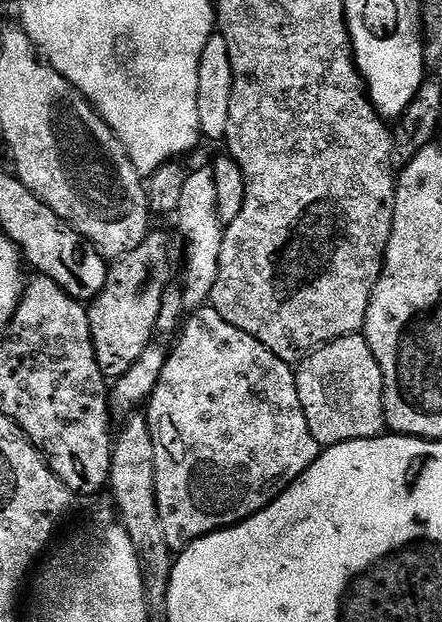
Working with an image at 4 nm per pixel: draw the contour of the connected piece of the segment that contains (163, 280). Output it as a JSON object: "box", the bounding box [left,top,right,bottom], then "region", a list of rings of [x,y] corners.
{"box":[88,229,171,381],"region":[[[157,229],[151,230],[146,240],[136,249],[132,249],[132,253],[128,253],[123,259],[115,259],[109,264],[106,287],[88,307],[96,365],[100,365],[100,373],[107,381],[117,381],[120,377],[124,377],[124,373],[128,373],[128,369],[140,359],[140,355],[155,338],[155,327],[160,314],[164,289],[168,289],[171,283],[170,239],[164,232],[157,231]]]}

